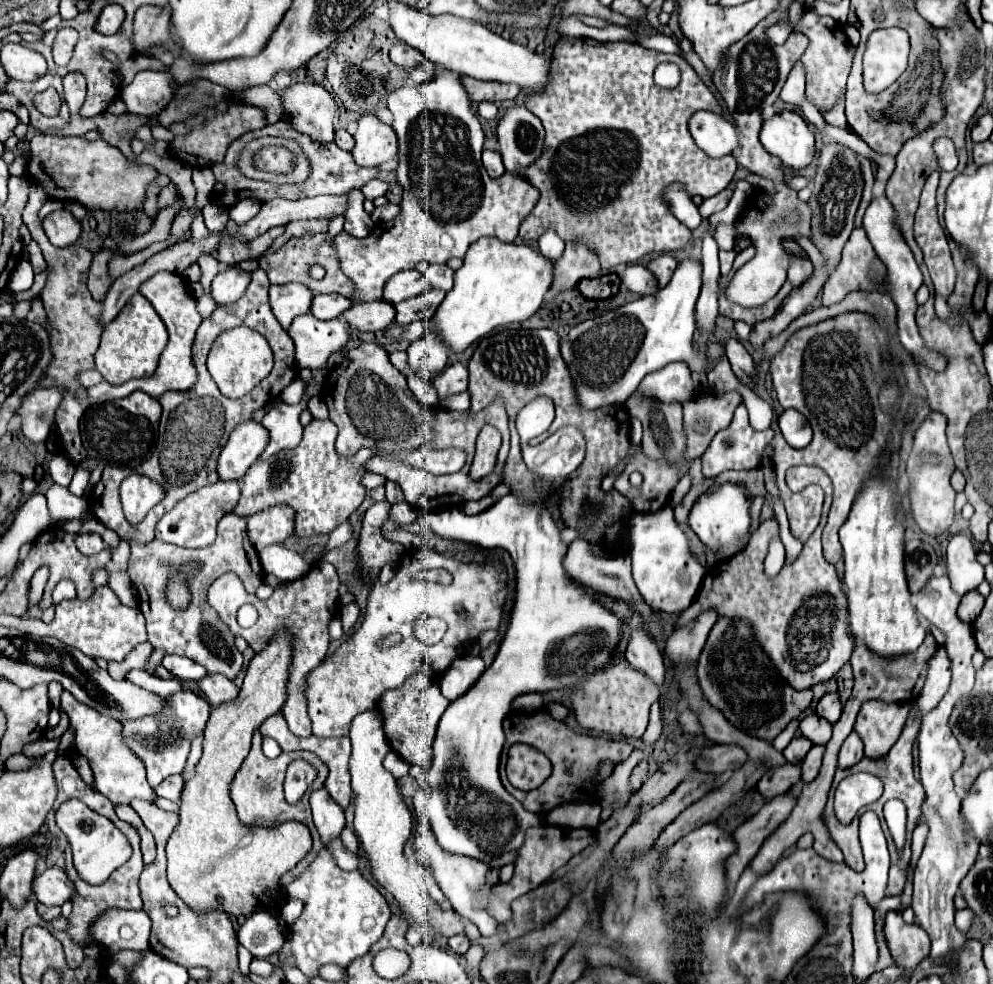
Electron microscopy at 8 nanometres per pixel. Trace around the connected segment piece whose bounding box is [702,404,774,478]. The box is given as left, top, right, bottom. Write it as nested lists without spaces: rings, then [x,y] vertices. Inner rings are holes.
[[[738,406],[736,412],[734,412],[734,418],[730,422],[728,428],[720,430],[708,450],[702,454],[702,472],[704,476],[712,478],[712,476],[718,476],[720,472],[724,470],[752,470],[752,468],[758,468],[762,458],[764,458],[764,446],[774,438],[774,430],[762,430],[762,432],[756,432],[750,424],[748,424],[748,412],[746,412],[746,406]],[[730,442],[730,446],[726,444]]]

